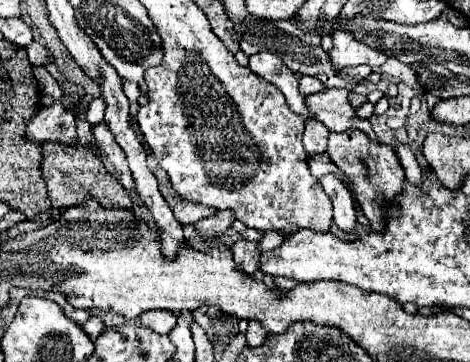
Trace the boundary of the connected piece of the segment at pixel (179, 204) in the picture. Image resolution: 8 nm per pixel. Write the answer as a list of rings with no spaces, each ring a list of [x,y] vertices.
[[[156,168],[154,174],[156,174],[156,178],[158,178],[162,196],[166,198],[166,202],[170,204],[174,216],[176,216],[182,224],[198,222],[198,220],[208,218],[217,212],[215,208],[206,208],[206,206],[202,206],[202,204],[188,202],[188,200],[184,200],[180,194],[176,194],[176,190],[172,188],[172,184],[170,184],[170,180],[168,180],[168,176],[166,176],[166,172],[164,172],[162,168]]]

